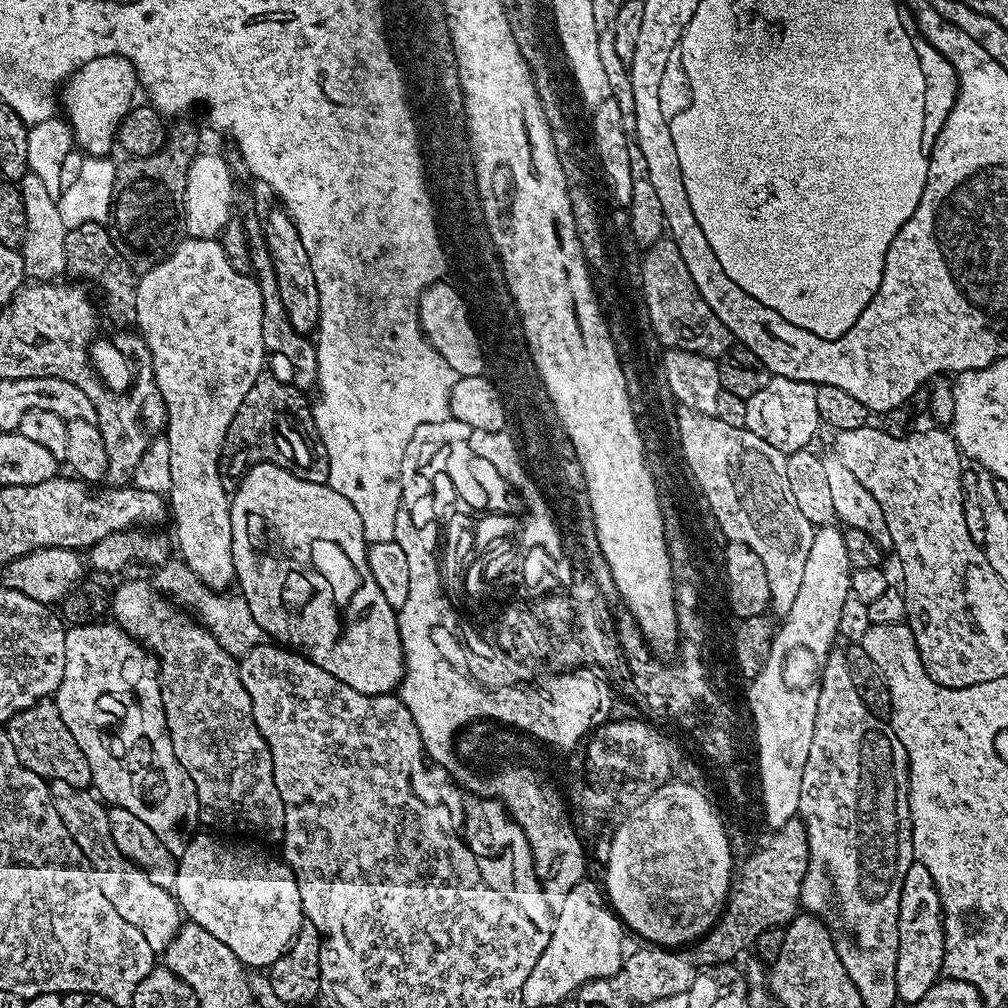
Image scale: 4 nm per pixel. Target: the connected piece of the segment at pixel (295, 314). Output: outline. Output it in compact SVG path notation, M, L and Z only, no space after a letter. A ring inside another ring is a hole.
M283 207L276 209L262 220L264 245L272 259L272 269L278 282L278 298L286 310L286 318L290 318L290 326L305 334L312 334L320 326L320 303L318 302L318 282L314 282L314 270L310 270L310 254L306 254L306 246L302 246L302 234L298 234L298 226L294 226L292 216Z

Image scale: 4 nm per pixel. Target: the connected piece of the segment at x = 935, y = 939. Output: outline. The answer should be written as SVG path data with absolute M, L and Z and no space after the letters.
M913 862L910 870L906 870L906 878L902 878L902 894L898 902L898 966L896 967L896 994L901 1005L911 1006L941 979L944 966L944 907L940 901L938 890L934 886L934 878L926 866Z

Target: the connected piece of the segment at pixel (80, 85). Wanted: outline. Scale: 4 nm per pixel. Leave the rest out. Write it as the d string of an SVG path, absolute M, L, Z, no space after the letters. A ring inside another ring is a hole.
M103 56L102 58L94 58L90 62L86 62L86 66L79 68L75 74L68 77L64 81L58 92L58 100L62 105L63 115L72 127L72 138L77 145L80 144L85 148L88 156L107 157L108 151L111 150L112 144L117 143L118 129L120 123L124 121L124 116L128 109L133 107L137 92L138 81L134 66L124 56Z

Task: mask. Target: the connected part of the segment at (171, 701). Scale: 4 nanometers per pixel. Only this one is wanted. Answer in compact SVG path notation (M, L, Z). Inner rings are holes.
M144 580L126 581L117 592L111 593L110 612L120 629L139 640L159 661L160 693L164 726L168 730L167 741L174 750L174 758L182 762L182 770L186 770L186 774L190 774L194 782L194 790L200 803L199 823L209 824L212 827L209 829L220 834L237 832L240 835L237 837L240 838L261 836L264 840L283 841L284 807L278 794L278 786L274 782L272 755L264 736L258 730L256 719L252 717L250 694L246 686L242 686L237 661L232 661L233 653L223 648L203 623L197 622L191 615L188 617L186 613L179 612L168 601L171 599L161 595L149 581L148 584Z

